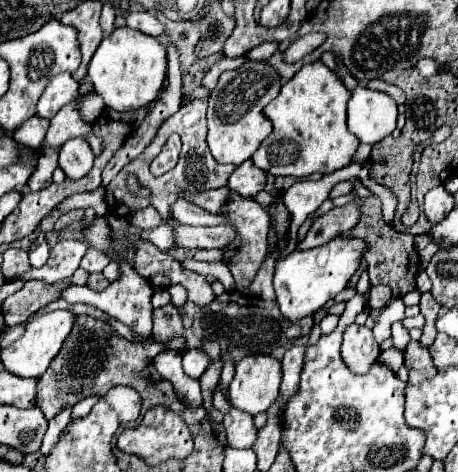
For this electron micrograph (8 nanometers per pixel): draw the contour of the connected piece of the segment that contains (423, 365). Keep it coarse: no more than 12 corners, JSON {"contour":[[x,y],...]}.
{"contour":[[414,340],[406,346],[404,364],[410,384],[438,374],[428,348]]}

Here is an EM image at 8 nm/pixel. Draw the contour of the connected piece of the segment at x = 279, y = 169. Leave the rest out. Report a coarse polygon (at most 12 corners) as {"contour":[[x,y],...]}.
{"contour":[[306,64],[264,108],[252,162],[296,178],[344,168],[352,92]]}

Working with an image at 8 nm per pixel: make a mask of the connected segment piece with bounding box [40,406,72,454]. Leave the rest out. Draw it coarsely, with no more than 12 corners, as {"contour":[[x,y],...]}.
{"contour":[[66,406],[50,420],[42,454],[50,452],[62,428],[70,422],[72,408]]}

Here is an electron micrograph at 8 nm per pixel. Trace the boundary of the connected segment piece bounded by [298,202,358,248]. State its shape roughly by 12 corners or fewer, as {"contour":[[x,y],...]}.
{"contour":[[356,202],[314,220],[300,248],[322,246],[358,222]]}

